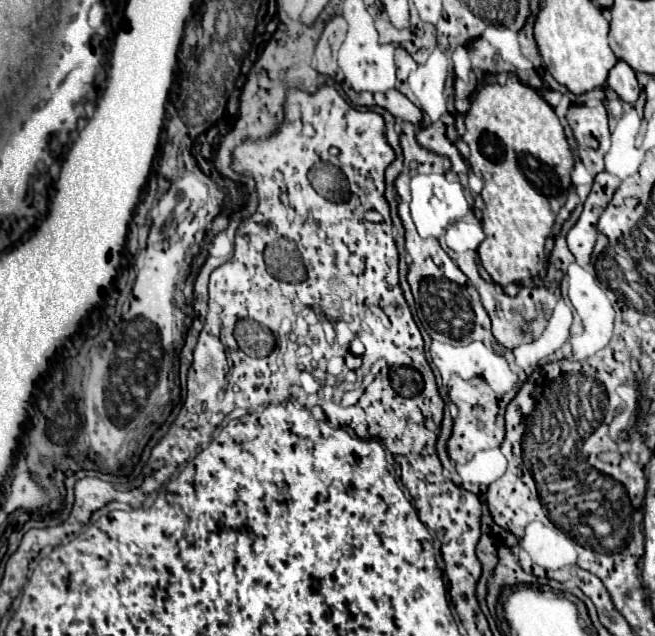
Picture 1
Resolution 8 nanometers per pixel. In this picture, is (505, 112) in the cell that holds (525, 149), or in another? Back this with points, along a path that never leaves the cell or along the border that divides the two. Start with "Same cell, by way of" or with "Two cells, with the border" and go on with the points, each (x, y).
Same cell, by way of (518, 138)

